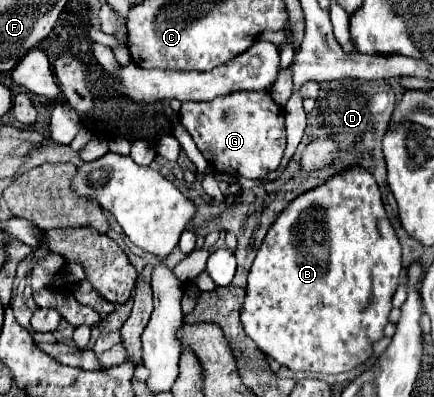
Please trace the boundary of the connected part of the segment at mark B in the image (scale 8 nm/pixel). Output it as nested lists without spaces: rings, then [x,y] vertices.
[[[350,166],[334,176],[330,176],[324,184],[302,192],[298,198],[294,198],[280,214],[278,218],[272,222],[256,258],[254,264],[250,268],[248,274],[248,288],[246,288],[246,300],[244,300],[244,308],[242,308],[242,324],[246,328],[246,334],[256,342],[256,346],[272,356],[278,364],[298,372],[298,370],[310,370],[310,372],[324,372],[324,374],[340,374],[340,372],[348,372],[354,366],[370,360],[372,350],[370,346],[380,340],[384,334],[384,326],[388,324],[388,314],[392,310],[392,296],[396,292],[396,286],[400,282],[400,272],[402,272],[402,254],[400,254],[400,242],[396,238],[396,232],[386,216],[384,204],[382,204],[382,194],[380,194],[380,186],[376,184],[374,176],[364,170],[362,166]]]

